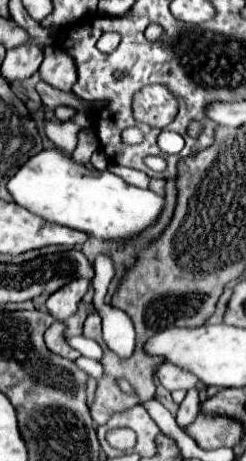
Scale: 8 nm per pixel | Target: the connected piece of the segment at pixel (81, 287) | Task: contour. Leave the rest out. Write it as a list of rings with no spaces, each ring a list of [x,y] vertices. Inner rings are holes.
[[[77,278],[77,280],[71,280],[69,284],[65,284],[63,288],[59,288],[57,292],[53,292],[47,298],[47,308],[53,314],[53,318],[57,318],[59,322],[69,318],[77,310],[77,304],[85,296],[87,288],[89,288],[89,280]]]

